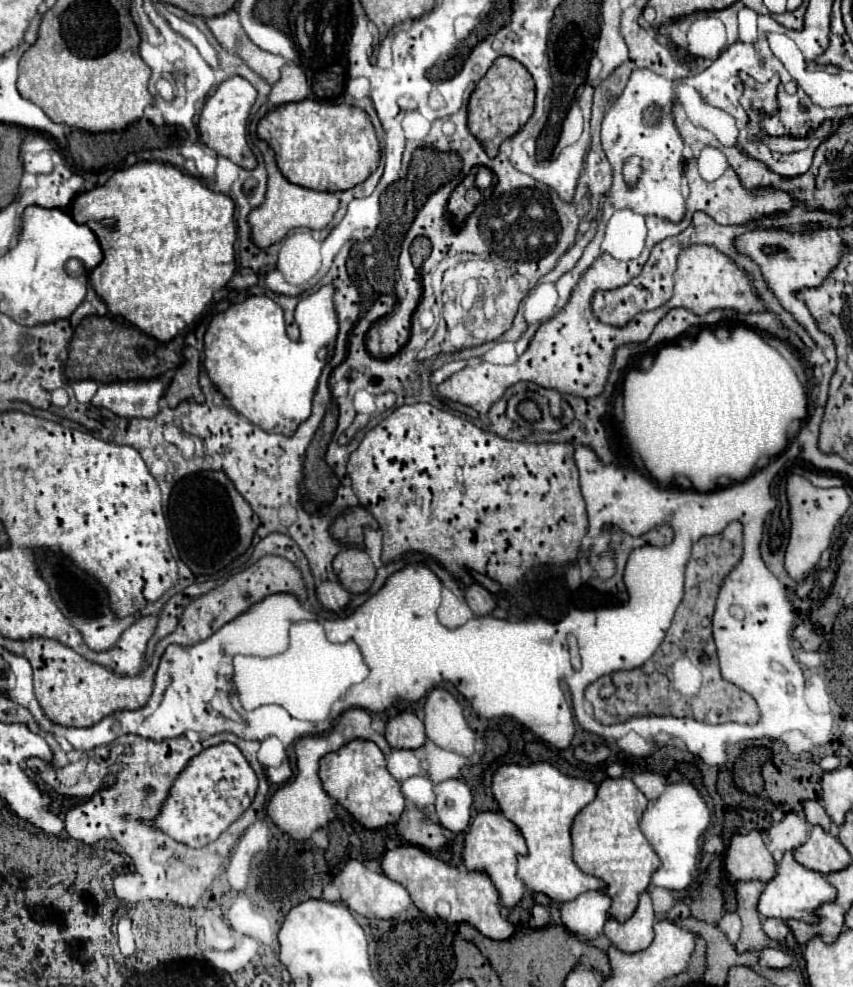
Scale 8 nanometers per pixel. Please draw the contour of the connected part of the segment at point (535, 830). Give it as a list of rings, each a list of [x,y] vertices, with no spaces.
[[[548,762],[532,766],[506,764],[496,770],[492,792],[502,814],[516,824],[528,844],[528,856],[518,858],[518,878],[528,886],[528,890],[546,894],[550,900],[562,904],[584,892],[606,888],[600,878],[584,874],[572,860],[570,828],[578,812],[596,798],[596,786],[592,782],[570,778]]]

